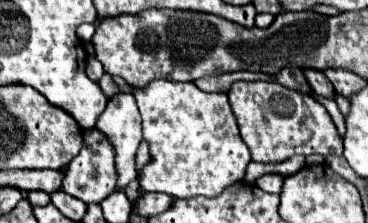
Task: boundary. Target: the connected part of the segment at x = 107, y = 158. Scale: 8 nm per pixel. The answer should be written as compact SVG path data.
M95 127L89 131L83 131L83 147L81 147L79 155L73 159L73 163L69 163L61 191L81 199L83 203L101 203L113 191L117 191L117 171L115 171L113 145Z

